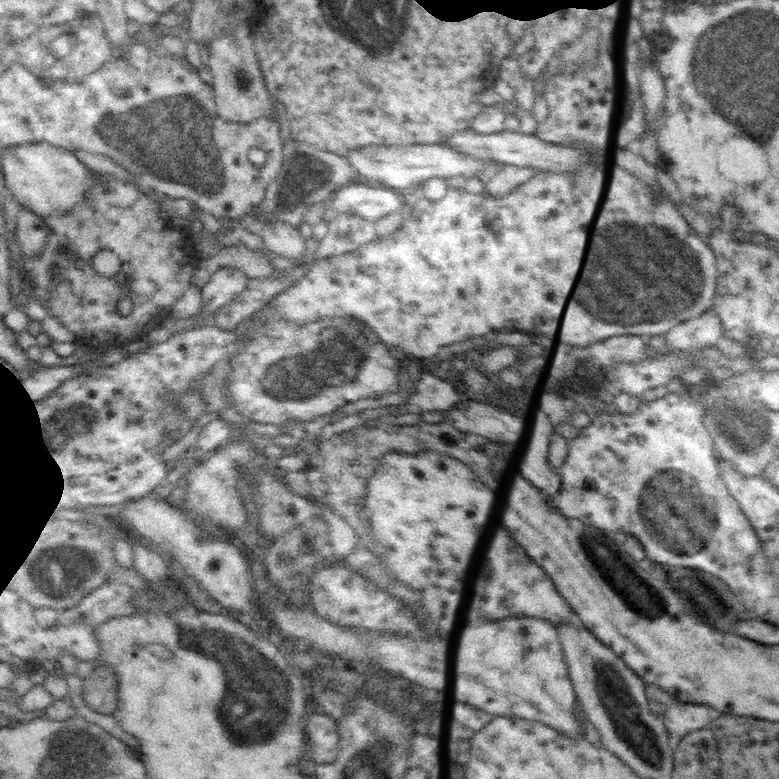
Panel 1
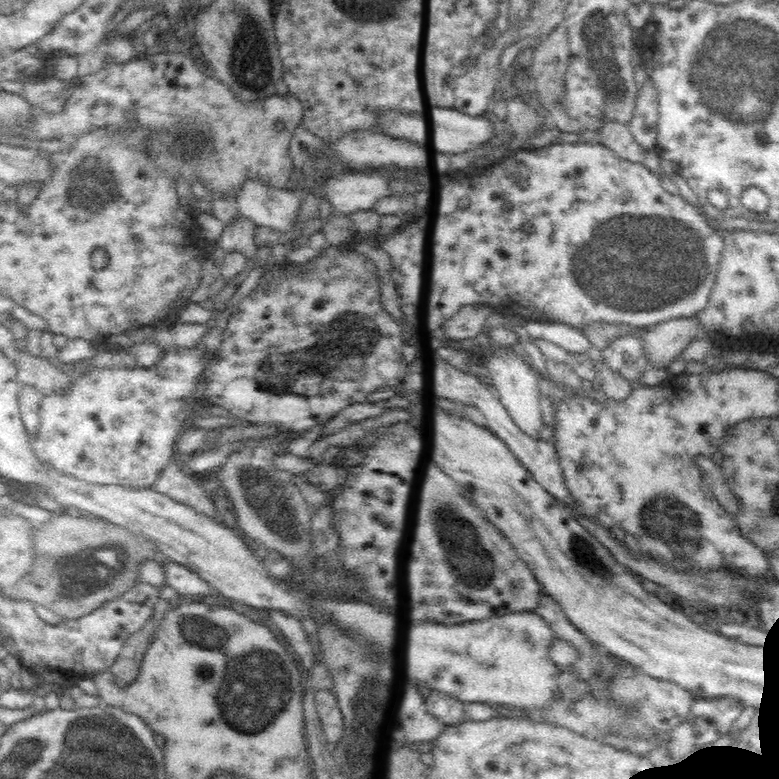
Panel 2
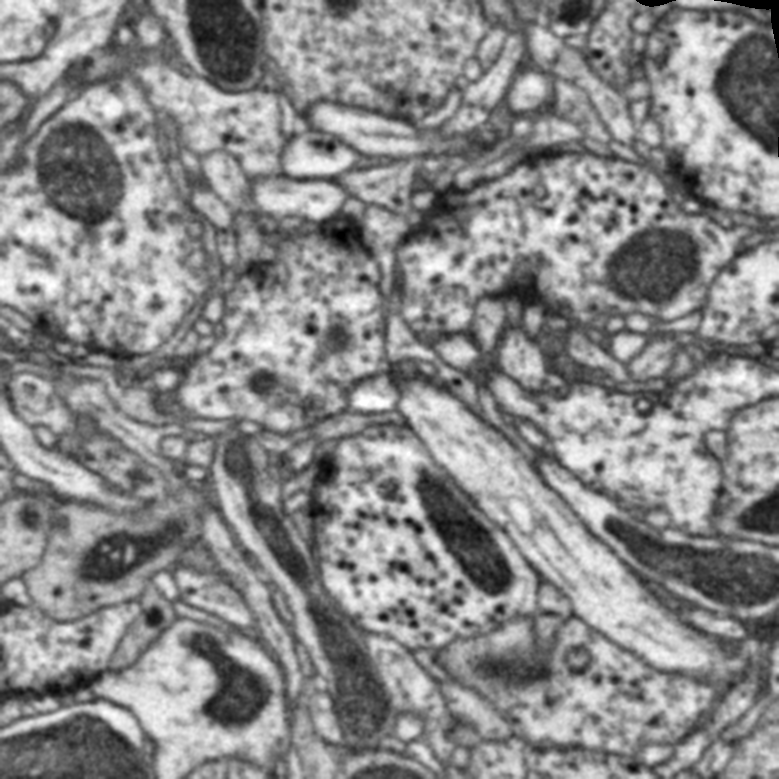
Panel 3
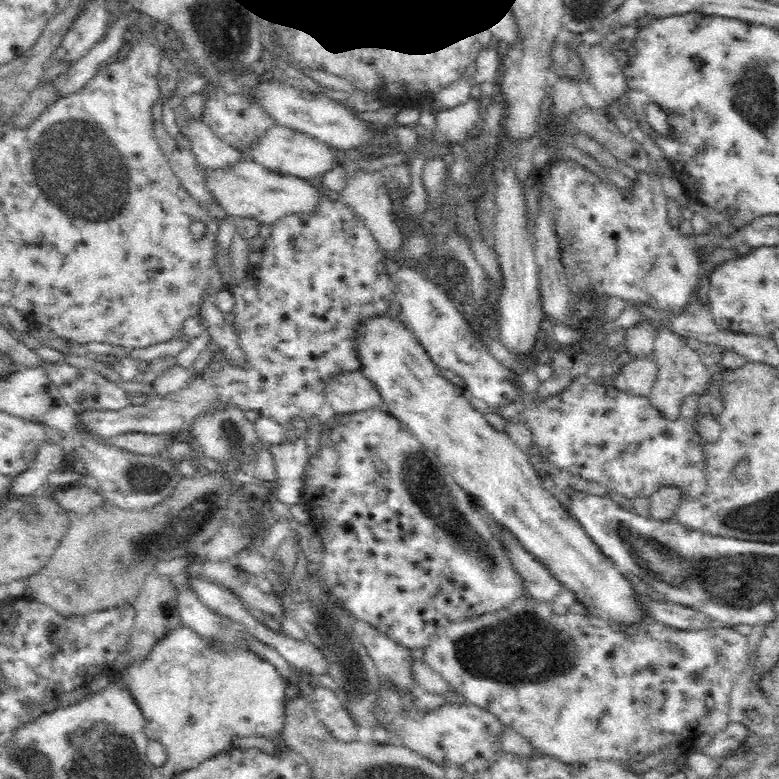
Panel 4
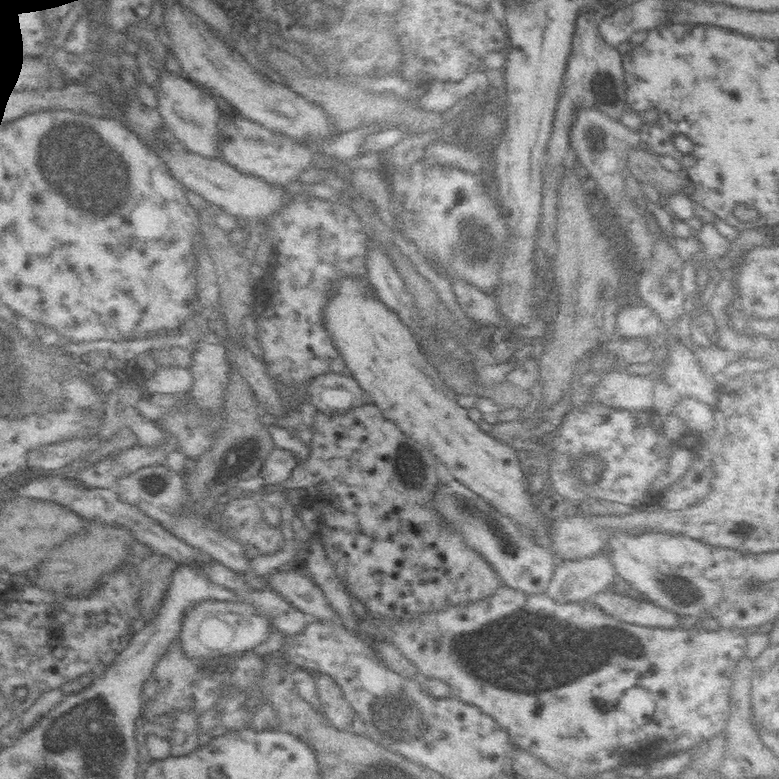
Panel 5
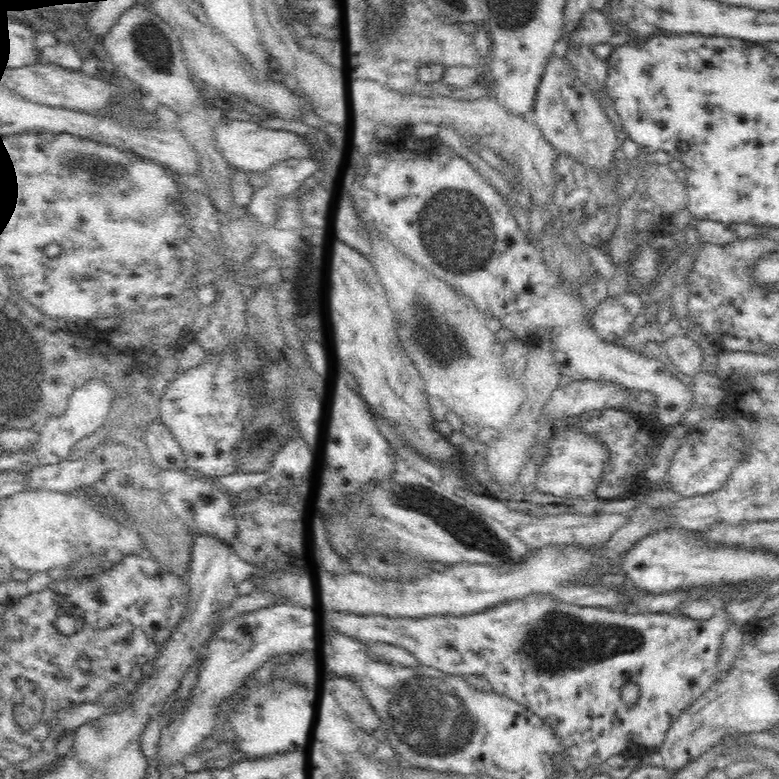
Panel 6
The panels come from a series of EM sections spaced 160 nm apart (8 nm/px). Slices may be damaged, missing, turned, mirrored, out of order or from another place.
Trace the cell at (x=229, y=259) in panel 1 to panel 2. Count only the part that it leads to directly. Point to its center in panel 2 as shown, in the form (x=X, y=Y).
(x=239, y=235)

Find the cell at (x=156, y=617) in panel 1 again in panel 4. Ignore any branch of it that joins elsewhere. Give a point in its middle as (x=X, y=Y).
(x=194, y=699)

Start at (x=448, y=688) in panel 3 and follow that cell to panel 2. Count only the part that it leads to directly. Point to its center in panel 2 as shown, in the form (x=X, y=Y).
(x=452, y=710)

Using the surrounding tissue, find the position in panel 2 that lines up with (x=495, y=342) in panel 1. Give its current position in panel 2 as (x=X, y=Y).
(x=462, y=327)

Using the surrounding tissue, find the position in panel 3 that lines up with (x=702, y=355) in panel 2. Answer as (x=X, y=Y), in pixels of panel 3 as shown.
(x=711, y=350)

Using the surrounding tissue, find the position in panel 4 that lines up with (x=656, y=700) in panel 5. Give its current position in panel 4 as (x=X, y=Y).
(x=665, y=701)

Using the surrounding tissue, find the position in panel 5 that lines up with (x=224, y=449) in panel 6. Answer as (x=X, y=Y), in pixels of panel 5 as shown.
(x=209, y=458)

